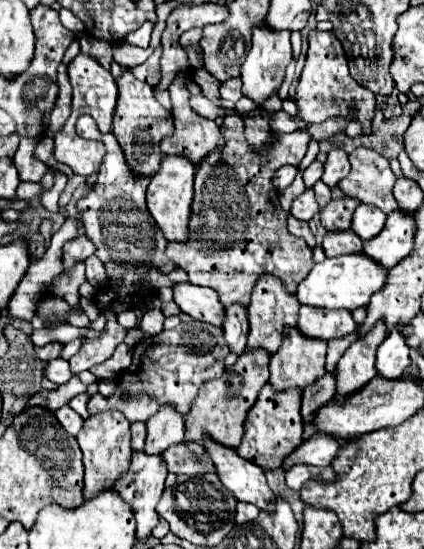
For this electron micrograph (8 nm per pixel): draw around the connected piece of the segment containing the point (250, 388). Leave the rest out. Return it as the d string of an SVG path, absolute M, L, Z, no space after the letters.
M252 349L252 353L244 351L244 355L238 357L236 365L228 369L220 379L206 381L200 387L198 397L194 399L190 413L186 415L186 441L202 443L202 435L208 433L214 441L222 445L238 447L244 433L242 425L246 413L254 405L264 383L268 381L268 361L270 353L264 353L264 349Z

